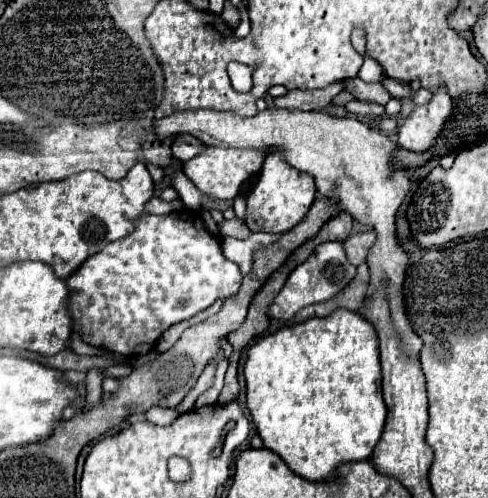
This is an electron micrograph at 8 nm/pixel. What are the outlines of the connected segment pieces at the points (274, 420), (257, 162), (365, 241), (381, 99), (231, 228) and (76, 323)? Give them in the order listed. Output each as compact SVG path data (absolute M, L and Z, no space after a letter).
M337 309L329 317L311 317L259 339L249 347L245 363L247 407L263 445L277 453L287 467L309 481L331 479L341 463L365 461L377 445L387 407L381 395L379 339L375 327L355 311Z
M205 145L205 153L199 153L197 157L193 157L193 161L187 161L183 165L183 171L201 193L213 195L217 199L233 199L239 193L241 183L261 169L263 159L265 159L265 151L261 149L220 148Z
M365 231L365 233L357 233L353 237L345 239L345 249L347 249L347 257L349 261L357 267L367 259L369 249L375 243L375 233L373 231Z
M359 77L345 81L345 91L349 91L359 101L371 101L371 103L387 103L391 99L389 91L381 81L377 83L365 83Z
M231 219L231 221L223 221L221 225L217 225L219 229L219 237L235 237L235 239L247 239L249 237L249 229L241 219Z
M183 209L177 215L143 215L129 237L109 243L101 253L91 255L67 279L67 307L73 321L73 331L81 335L83 343L103 347L125 357L137 357L149 353L163 331L167 331L171 325L193 317L195 313L213 305L217 299L233 297L241 287L241 279L243 275L237 263L223 255L219 237L205 229L199 211Z

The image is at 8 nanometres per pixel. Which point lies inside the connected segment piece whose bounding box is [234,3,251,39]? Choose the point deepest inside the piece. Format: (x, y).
(243, 29)

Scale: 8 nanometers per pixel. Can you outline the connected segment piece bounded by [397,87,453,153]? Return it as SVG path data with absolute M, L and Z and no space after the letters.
M441 87L431 103L417 107L407 121L397 129L399 147L415 153L425 153L435 145L435 139L441 135L447 117L451 115L453 103L445 87Z

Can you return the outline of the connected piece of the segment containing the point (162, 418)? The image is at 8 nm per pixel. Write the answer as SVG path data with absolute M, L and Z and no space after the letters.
M151 407L149 411L145 411L145 419L153 425L171 425L175 419L179 417L177 409L163 409L163 407Z

